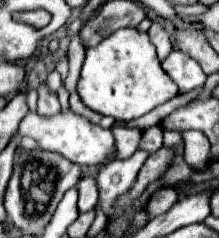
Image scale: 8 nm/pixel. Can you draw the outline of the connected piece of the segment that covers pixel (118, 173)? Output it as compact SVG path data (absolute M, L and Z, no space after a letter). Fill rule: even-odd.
M137 150L131 158L113 160L109 164L105 164L105 168L99 170L99 174L97 174L99 202L103 204L103 210L109 218L113 214L113 204L115 204L117 196L125 194L131 188L131 184L137 178L137 172L143 166L147 156L149 156L147 152Z

